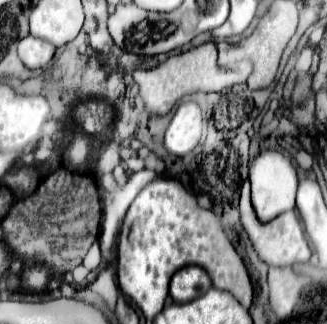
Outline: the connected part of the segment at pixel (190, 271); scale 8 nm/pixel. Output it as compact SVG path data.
M185 266L171 278L171 298L175 302L189 302L211 288L207 272L199 266Z

